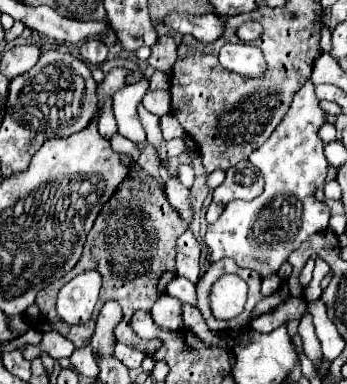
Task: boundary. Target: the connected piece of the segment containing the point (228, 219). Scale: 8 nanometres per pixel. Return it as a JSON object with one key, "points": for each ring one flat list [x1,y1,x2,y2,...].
{"points":[[305,82,295,94,291,108,287,110,283,122,275,128,273,136,249,154,249,162,263,172,263,194,251,202,229,202,219,220,207,226,205,244,209,248,211,262,229,256,239,268,255,270,261,278,265,278,269,274,277,274,289,254,297,250,303,240,329,226,329,206,319,204,313,196,325,182,329,168,323,154,323,142,317,136,323,122,325,112,319,108,313,84]]}

